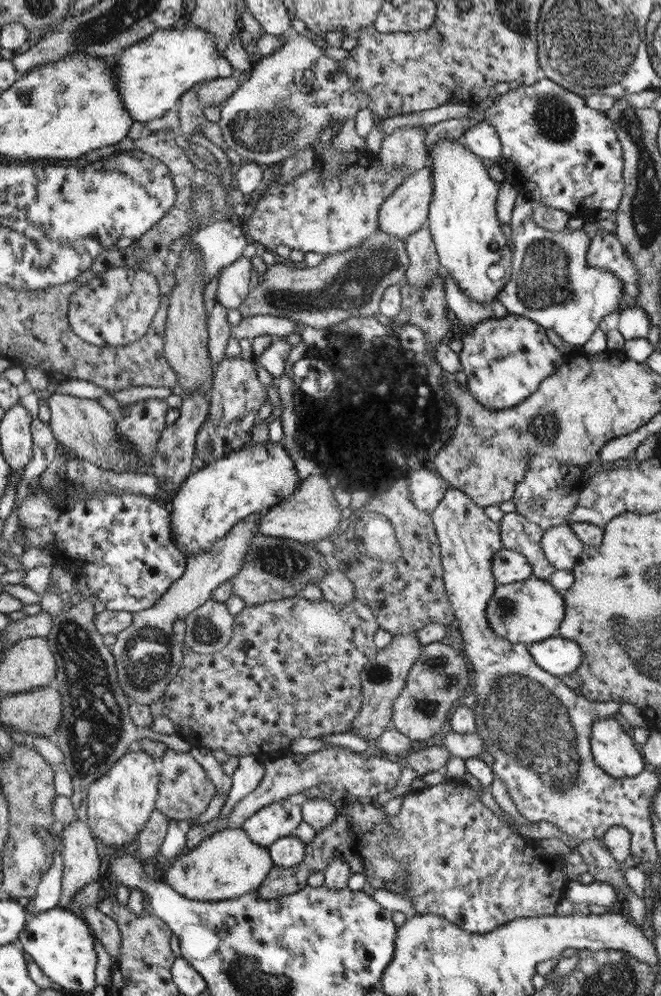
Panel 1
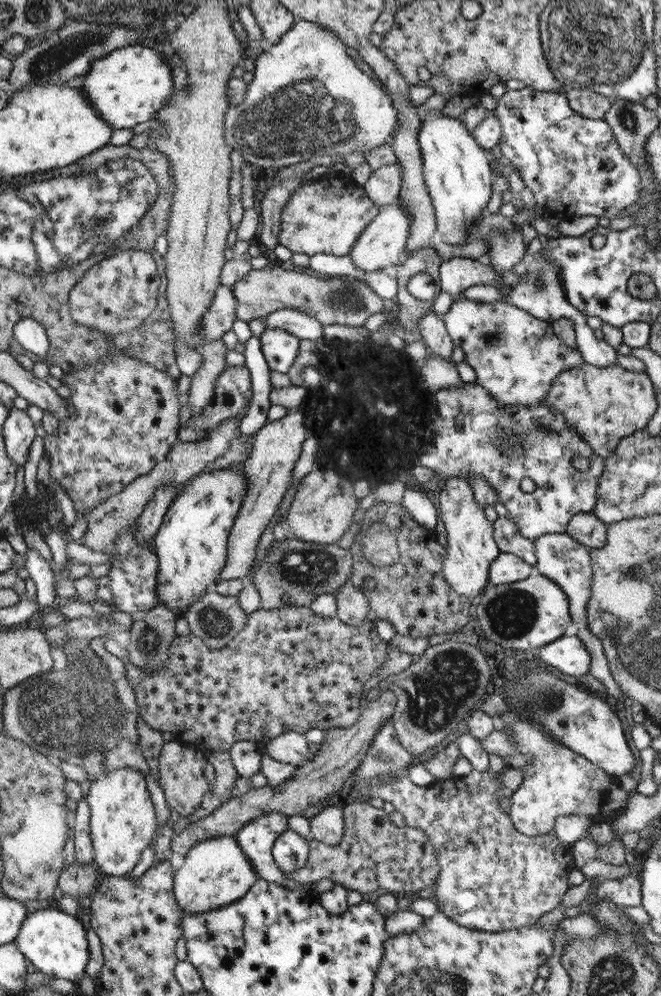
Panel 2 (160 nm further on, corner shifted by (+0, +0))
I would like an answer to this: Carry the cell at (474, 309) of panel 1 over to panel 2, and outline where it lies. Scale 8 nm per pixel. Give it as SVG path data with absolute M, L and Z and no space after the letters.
M453 257L441 262L437 291L459 299L462 292L480 284L489 284L500 290L500 293L510 293L510 286L502 286L498 275L481 260Z

